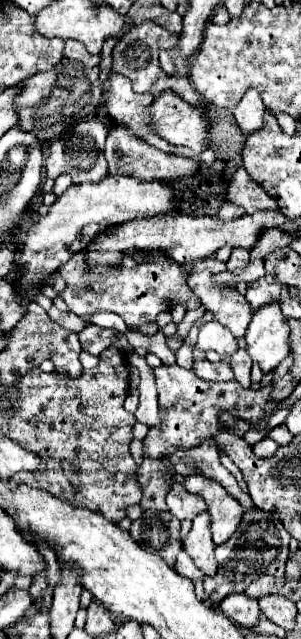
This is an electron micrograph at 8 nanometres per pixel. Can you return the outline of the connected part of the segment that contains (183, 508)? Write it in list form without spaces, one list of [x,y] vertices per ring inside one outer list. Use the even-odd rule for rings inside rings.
[[[175,483],[173,489],[169,491],[167,505],[169,505],[169,511],[181,521],[181,537],[183,539],[185,539],[185,535],[191,529],[193,517],[199,515],[199,513],[203,513],[207,509],[205,507],[205,501],[201,499],[201,495],[187,493],[181,483]]]

